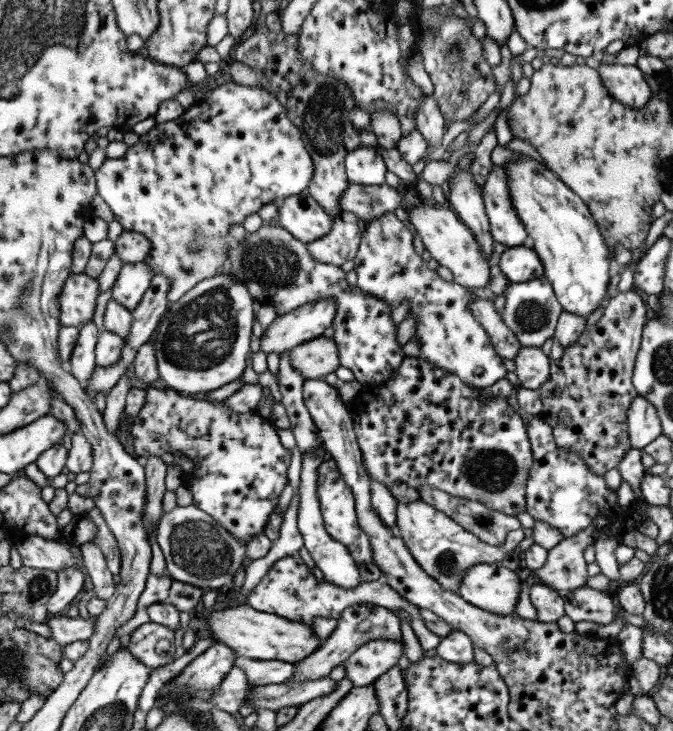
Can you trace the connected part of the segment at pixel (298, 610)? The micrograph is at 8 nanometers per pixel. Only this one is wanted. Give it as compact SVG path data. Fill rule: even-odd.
M297 553L291 556L284 556L273 562L269 570L263 575L263 578L246 594L244 599L245 605L255 609L257 612L271 613L282 616L285 620L302 622L308 628L313 627L313 618L315 616L336 619L339 618L345 608L359 603L368 603L391 611L405 610L411 617L410 627L421 649L434 649L440 640L438 636L424 627L419 616L421 609L407 603L386 583L373 580L359 583L359 586L355 588L346 589L336 587L324 578L317 582L312 575L312 571L305 566Z

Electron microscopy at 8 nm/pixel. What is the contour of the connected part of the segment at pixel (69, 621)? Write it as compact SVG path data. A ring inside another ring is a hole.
M50 616L44 620L44 623L50 628L50 638L62 647L74 640L86 641L94 631L95 621L96 617L91 616L87 620L81 617Z

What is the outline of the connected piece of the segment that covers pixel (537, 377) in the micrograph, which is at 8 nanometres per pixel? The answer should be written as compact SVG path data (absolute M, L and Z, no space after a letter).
M521 346L515 358L515 376L519 387L537 390L541 383L549 379L551 360L541 352L540 347Z

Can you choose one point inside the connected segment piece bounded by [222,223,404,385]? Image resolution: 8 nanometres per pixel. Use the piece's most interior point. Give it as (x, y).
(276, 269)

